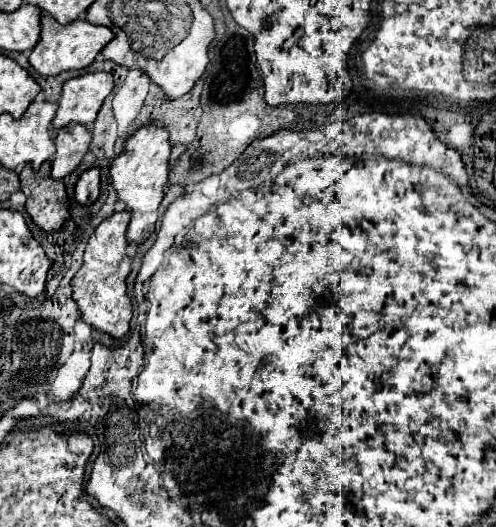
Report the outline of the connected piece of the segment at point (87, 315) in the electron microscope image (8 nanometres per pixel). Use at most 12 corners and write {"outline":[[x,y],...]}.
{"outline":[[127,211],[91,235],[71,279],[81,319],[129,331]]}

